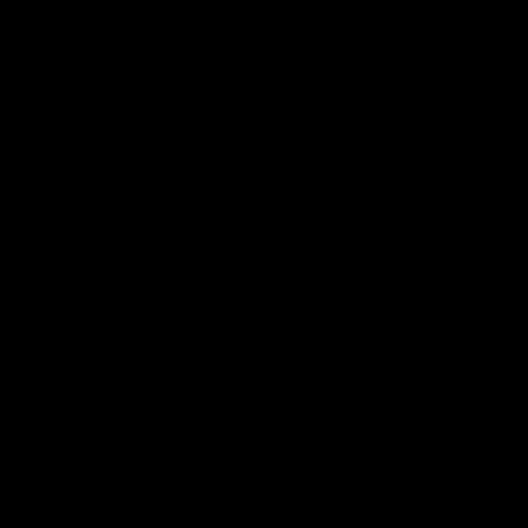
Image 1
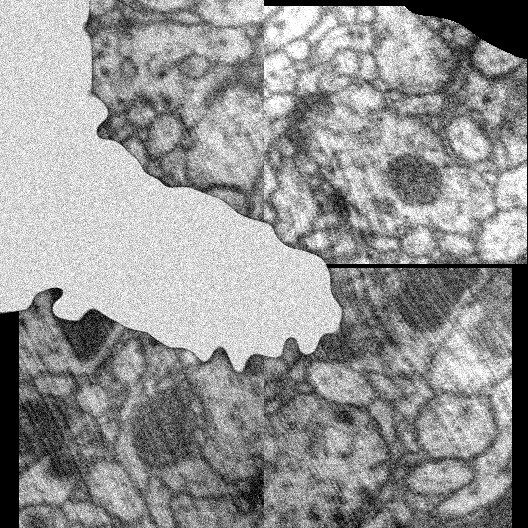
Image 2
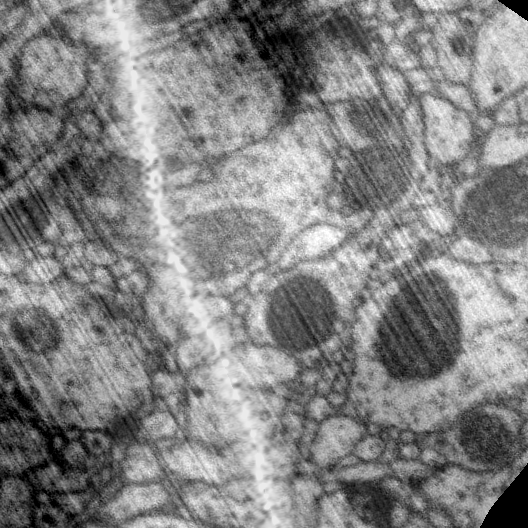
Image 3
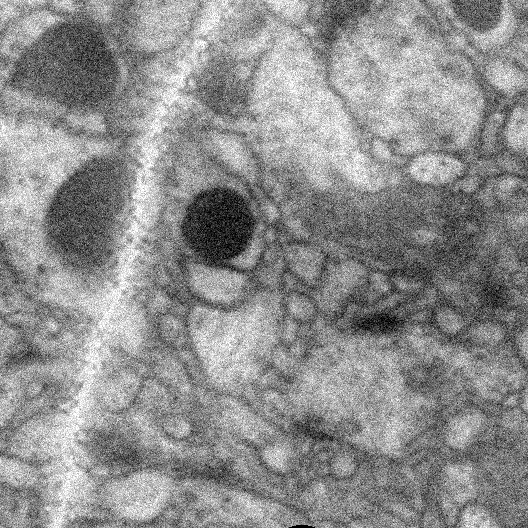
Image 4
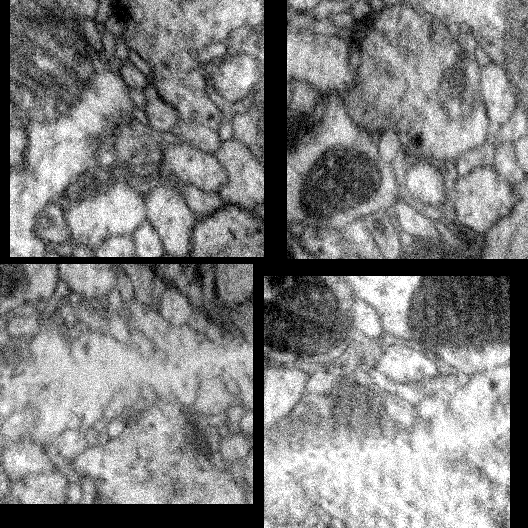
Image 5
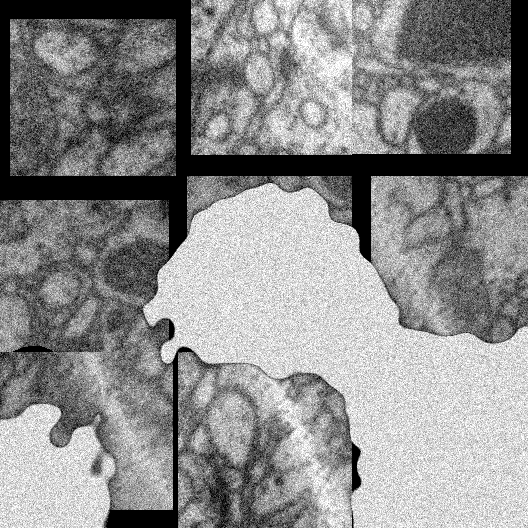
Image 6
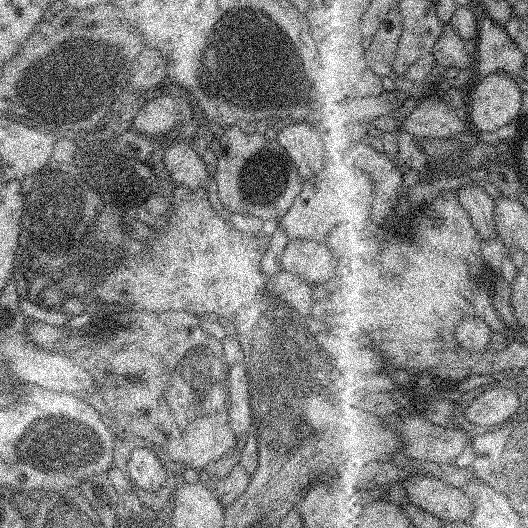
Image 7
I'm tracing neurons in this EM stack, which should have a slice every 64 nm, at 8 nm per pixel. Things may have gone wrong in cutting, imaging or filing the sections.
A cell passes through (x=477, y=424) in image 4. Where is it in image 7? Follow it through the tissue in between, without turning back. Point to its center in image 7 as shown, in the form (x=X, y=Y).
(x=494, y=407)

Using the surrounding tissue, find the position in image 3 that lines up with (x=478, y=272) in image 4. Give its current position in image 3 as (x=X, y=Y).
(x=40, y=215)

